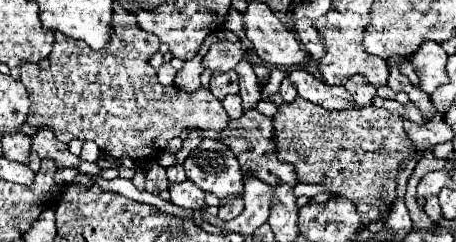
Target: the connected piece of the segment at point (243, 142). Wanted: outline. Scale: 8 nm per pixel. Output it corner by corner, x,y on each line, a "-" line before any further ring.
251,109
247,113
243,113
243,117
239,117
239,119
231,119
227,129
221,131
221,135
225,135
225,143
231,147
231,151
239,159
241,169
245,173
251,173
251,175
255,175
257,179
261,179
263,183
269,183
269,185
275,185
277,179
283,181
283,183
289,183
291,187
297,185
295,169
289,163
279,161
277,155
275,155
273,121
265,115
261,115
257,109

